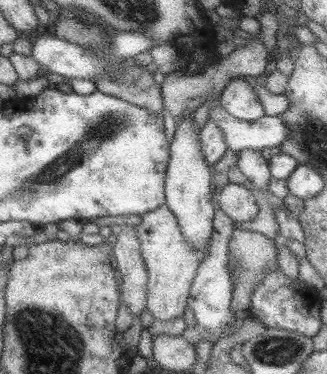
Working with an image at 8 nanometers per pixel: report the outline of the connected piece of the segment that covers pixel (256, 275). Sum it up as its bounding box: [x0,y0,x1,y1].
[228,228,278,320]

